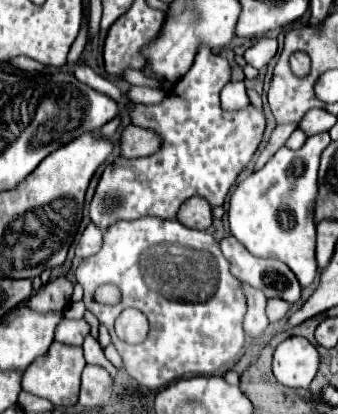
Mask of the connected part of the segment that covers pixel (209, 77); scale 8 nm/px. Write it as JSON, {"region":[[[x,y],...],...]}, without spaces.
{"region":[[[205,44],[199,46],[191,70],[173,84],[159,104],[129,102],[113,82],[95,74],[87,64],[77,64],[73,74],[119,106],[123,104],[131,116],[131,124],[149,128],[161,138],[161,148],[155,154],[135,160],[119,156],[113,164],[105,166],[89,208],[91,222],[101,230],[119,220],[137,220],[143,216],[171,220],[179,206],[193,196],[205,198],[211,206],[223,206],[237,176],[247,168],[263,140],[267,120],[261,108],[247,106],[237,112],[221,108],[219,92],[231,80],[231,66],[227,58],[213,54]]]}

